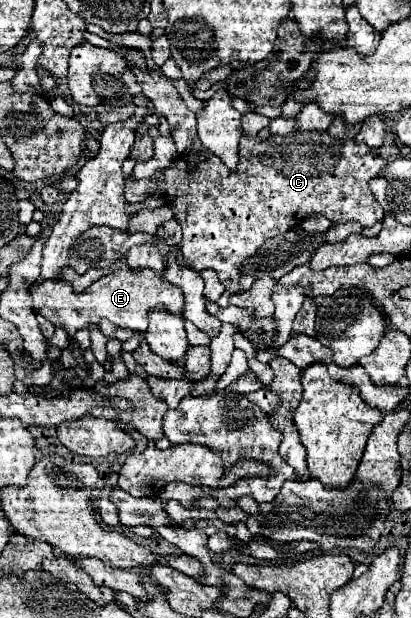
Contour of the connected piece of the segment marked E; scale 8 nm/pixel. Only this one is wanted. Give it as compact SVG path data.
M122 266L122 268L112 270L110 274L102 276L98 282L94 282L84 292L74 292L72 284L64 282L64 280L34 282L28 288L28 292L32 294L34 312L42 314L54 326L64 328L68 336L74 336L78 330L98 324L102 318L114 322L120 328L144 332L148 328L148 312L154 306L166 306L168 312L178 314L178 316L180 316L180 310L184 308L182 292L176 286L164 282L164 278L158 278L148 268L146 270L130 270L130 268Z

